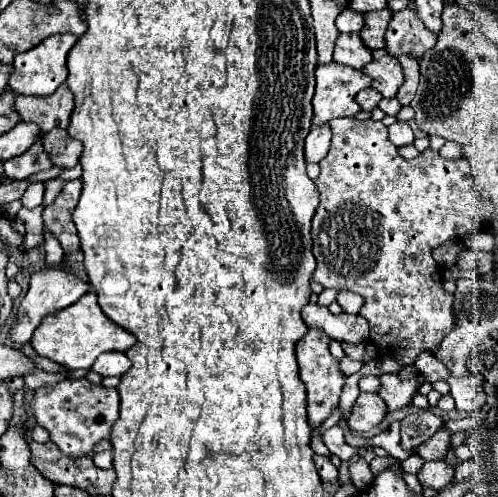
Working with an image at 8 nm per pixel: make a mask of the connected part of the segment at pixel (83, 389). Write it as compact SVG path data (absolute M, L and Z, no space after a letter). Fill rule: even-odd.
M65 378L57 384L35 390L31 400L31 414L35 416L37 424L49 432L51 440L61 448L63 454L73 458L87 456L99 440L109 438L111 426L119 416L119 392L117 388L93 384L87 378Z

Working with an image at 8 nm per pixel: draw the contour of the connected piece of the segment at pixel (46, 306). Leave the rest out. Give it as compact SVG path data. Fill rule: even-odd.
M39 270L31 276L31 284L29 284L29 290L25 294L25 298L21 300L21 306L19 306L19 314L17 314L17 322L11 330L11 340L21 346L23 342L29 342L31 336L33 336L33 330L39 326L39 322L47 316L47 314L53 314L57 310L63 310L71 304L75 304L83 294L87 294L91 290L91 286L83 280L79 280L75 274L67 272L67 270Z

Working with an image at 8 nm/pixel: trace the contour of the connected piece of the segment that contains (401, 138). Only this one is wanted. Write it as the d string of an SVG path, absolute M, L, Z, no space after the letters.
M395 122L389 126L389 140L399 148L399 146L407 146L413 144L413 130L407 122Z

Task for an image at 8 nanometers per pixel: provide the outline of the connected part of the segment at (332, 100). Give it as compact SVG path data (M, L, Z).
M329 62L329 64L319 64L315 68L315 78L317 78L317 86L313 96L313 124L321 126L333 118L355 116L357 112L361 112L361 106L355 102L355 94L371 86L371 80L361 70L353 70L349 66Z

